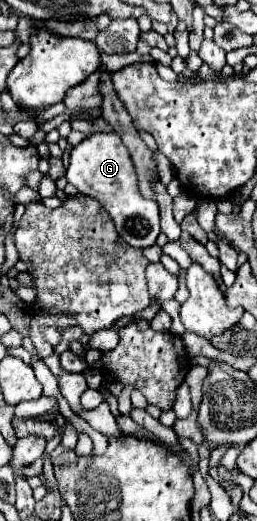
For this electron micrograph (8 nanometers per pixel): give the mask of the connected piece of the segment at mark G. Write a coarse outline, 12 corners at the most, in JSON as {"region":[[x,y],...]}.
{"region":[[121,136],[71,150],[67,182],[97,200],[133,248],[159,236]]}

